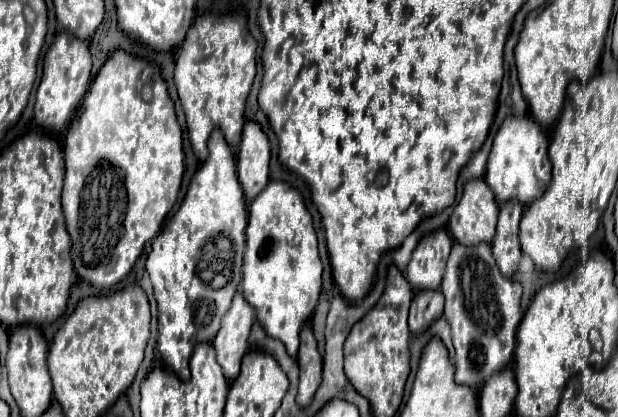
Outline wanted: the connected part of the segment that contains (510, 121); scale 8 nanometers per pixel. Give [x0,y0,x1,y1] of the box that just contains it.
[485,116,551,206]

